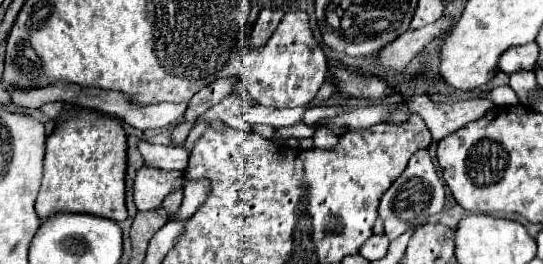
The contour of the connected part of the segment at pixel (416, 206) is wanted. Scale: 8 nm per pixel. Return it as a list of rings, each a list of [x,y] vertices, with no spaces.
[[[420,149],[410,157],[404,173],[382,195],[378,215],[384,221],[384,233],[392,241],[392,239],[400,237],[402,233],[406,233],[408,229],[428,223],[434,215],[438,215],[442,211],[442,207],[444,207],[444,185],[434,171],[434,165],[432,165],[428,151]]]

